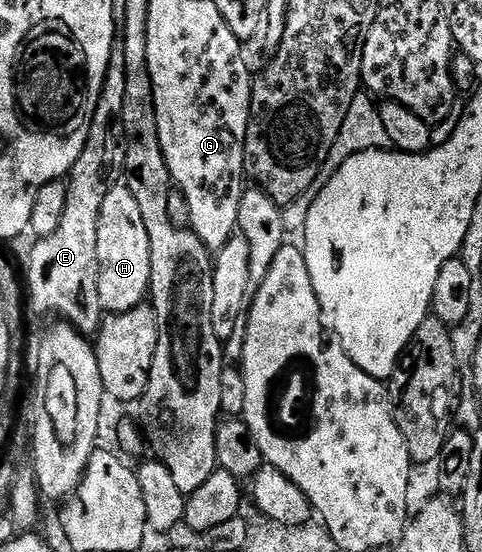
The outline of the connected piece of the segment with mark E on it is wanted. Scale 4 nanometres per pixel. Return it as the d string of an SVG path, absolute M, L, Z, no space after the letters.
M115 45L108 65L108 73L104 77L104 85L100 93L100 101L96 105L96 113L90 122L88 141L84 145L84 153L71 169L66 188L68 202L64 204L64 217L56 233L47 239L38 239L26 259L26 275L24 271L24 287L28 292L28 303L34 306L38 315L58 315L63 323L70 323L81 335L97 336L102 327L104 312L100 305L100 261L96 253L96 229L100 221L100 205L104 205L104 197L116 186L119 186L126 170L126 143L122 134L122 114L124 113L124 49Z

